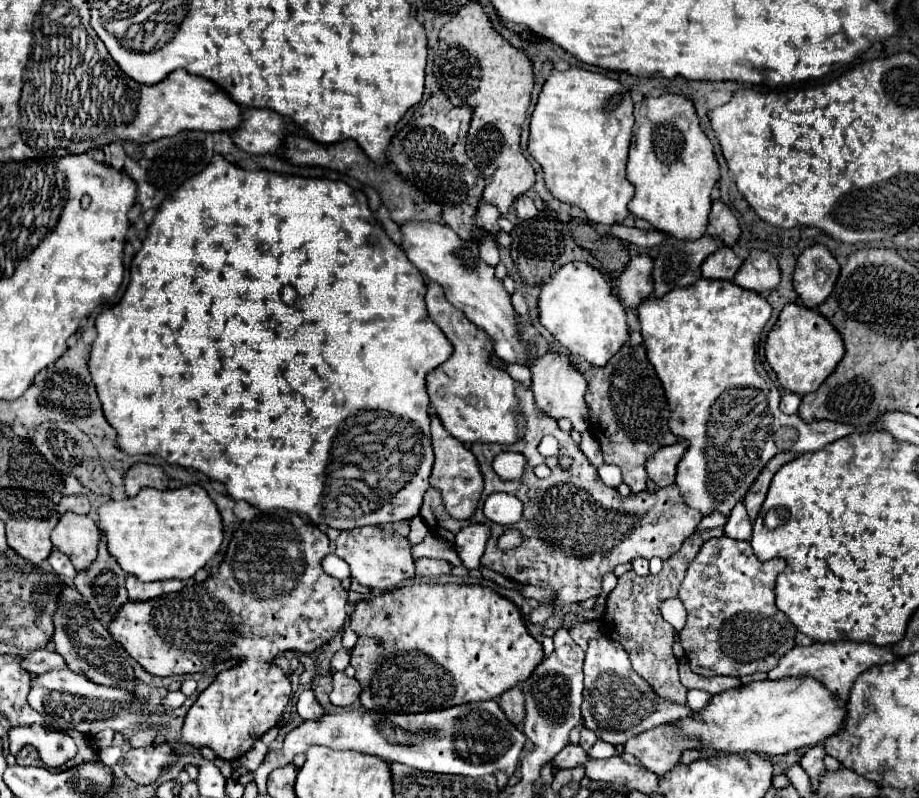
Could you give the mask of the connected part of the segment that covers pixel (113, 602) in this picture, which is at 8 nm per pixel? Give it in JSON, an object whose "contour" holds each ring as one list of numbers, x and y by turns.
{"contour":[[101,536,99,554,87,570,77,572,75,588,89,602,95,616,103,624,107,624,113,620,119,606,123,606,129,600,125,578,127,574,123,572,123,568,119,568,115,556,109,554,107,542]]}

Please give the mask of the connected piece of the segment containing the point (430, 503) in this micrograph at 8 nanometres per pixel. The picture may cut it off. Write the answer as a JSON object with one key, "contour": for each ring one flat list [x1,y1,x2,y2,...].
{"contour":[[429,488,425,498,423,498,423,506,421,506,421,518,427,522,429,530,435,534,441,532,441,536,445,536,445,532,449,532,449,542,451,542,451,536,461,530,465,524,469,522,459,522,459,520,453,520,451,516,447,516,445,508,443,508,443,502,441,502,441,496,435,488]]}

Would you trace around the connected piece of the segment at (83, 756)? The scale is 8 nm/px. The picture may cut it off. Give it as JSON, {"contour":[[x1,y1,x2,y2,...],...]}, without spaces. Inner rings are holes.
{"contour":[[77,740,77,748,79,748,77,756,75,756,73,760,69,760,67,764,79,764,79,762,89,762,89,760,91,760,91,762,97,762,97,760,99,760,97,752,91,750,87,742,79,742,79,740],[83,746,85,746,85,748,83,748]]}

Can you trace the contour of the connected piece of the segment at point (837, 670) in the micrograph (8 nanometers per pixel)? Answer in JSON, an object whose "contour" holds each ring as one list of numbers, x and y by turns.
{"contour":[[815,642,811,646,795,646,789,650,783,660,767,672,771,680,781,680,781,678,805,678,811,676,819,680,833,696,841,702,847,704,853,682,862,672,871,666,881,666,887,662,893,662,895,656,891,656,891,650,887,648,875,648,875,644,851,644,851,642,839,642,839,644,823,644]]}

